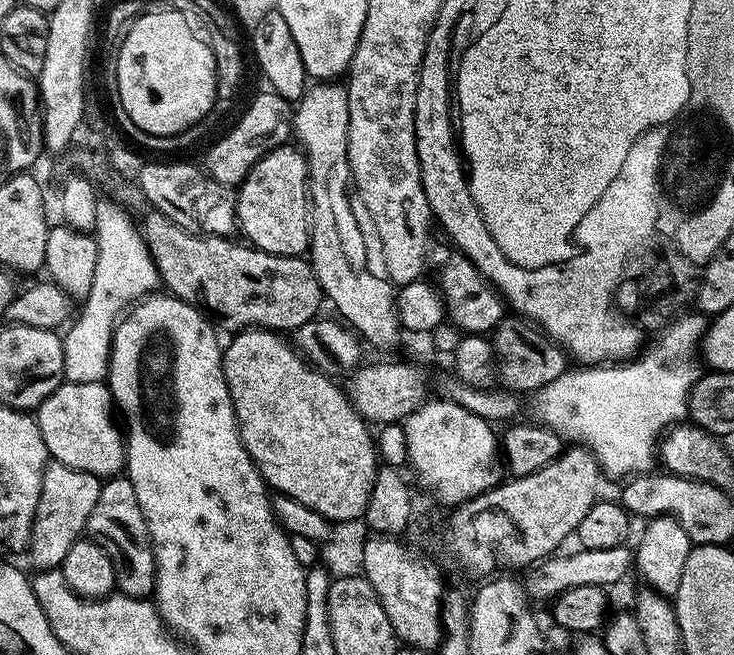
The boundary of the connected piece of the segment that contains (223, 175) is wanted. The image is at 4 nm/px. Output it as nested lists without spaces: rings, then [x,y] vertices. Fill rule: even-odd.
[[[263,90],[248,104],[248,109],[240,116],[240,121],[209,150],[204,156],[202,168],[205,173],[216,183],[225,186],[239,185],[241,180],[248,176],[249,170],[254,163],[252,148],[261,144],[261,149],[271,150],[277,147],[280,131],[284,128],[284,123],[290,120],[290,104],[276,92]]]

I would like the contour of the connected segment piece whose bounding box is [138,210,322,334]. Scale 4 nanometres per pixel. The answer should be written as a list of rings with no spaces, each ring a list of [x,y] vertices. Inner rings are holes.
[[[148,210],[144,217],[139,217],[138,227],[140,235],[144,238],[144,245],[148,247],[148,253],[152,256],[154,266],[160,272],[160,278],[163,287],[167,289],[171,295],[178,297],[179,300],[184,300],[187,304],[193,304],[195,308],[199,308],[217,329],[232,328],[231,330],[243,330],[246,328],[267,328],[274,332],[281,334],[288,334],[295,330],[298,326],[302,326],[306,322],[317,319],[320,308],[320,300],[322,301],[322,293],[320,290],[320,283],[314,274],[311,263],[307,259],[298,256],[279,256],[278,254],[270,254],[264,252],[260,248],[254,248],[247,242],[239,242],[235,244],[235,239],[227,236],[209,236],[207,234],[197,234],[188,232],[185,228],[180,228],[170,218],[163,216],[161,212],[155,210]]]

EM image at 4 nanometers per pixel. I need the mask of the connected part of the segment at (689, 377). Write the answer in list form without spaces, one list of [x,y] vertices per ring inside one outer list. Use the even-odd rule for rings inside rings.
[[[695,314],[696,316],[679,316],[673,319],[668,326],[666,326],[656,338],[658,339],[656,344],[652,345],[646,356],[642,357],[640,361],[636,360],[633,364],[624,364],[621,368],[608,368],[609,366],[580,366],[577,367],[577,372],[573,370],[564,371],[560,377],[555,378],[552,382],[547,382],[546,385],[542,386],[540,389],[534,392],[531,397],[532,408],[536,411],[535,419],[539,421],[543,427],[554,430],[555,432],[563,434],[565,437],[577,436],[579,443],[581,445],[587,446],[592,455],[595,456],[599,466],[601,468],[601,473],[605,477],[612,478],[622,478],[621,480],[631,478],[635,475],[643,475],[649,473],[653,468],[652,459],[657,459],[658,456],[658,441],[661,439],[662,433],[681,423],[688,416],[688,395],[691,394],[692,388],[695,386],[698,379],[698,371],[692,365],[692,347],[699,345],[701,343],[702,337],[706,331],[706,320],[703,315]]]

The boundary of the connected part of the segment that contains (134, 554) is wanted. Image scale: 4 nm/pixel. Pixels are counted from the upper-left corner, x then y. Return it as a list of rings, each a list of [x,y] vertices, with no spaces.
[[[117,474],[101,483],[98,502],[90,514],[86,532],[111,558],[116,571],[116,583],[122,589],[123,595],[148,598],[155,593],[156,552],[152,548],[142,506],[138,506],[138,494],[127,475]]]

